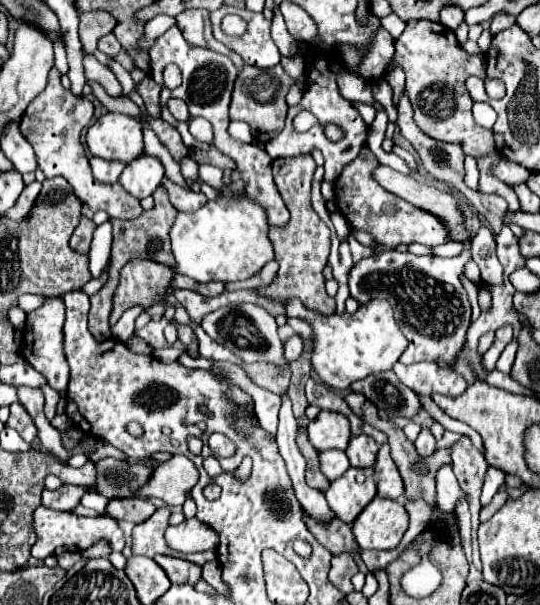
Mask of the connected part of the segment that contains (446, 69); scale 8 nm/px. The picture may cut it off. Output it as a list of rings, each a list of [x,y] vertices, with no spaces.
[[[412,20],[406,22],[404,34],[396,40],[396,54],[392,58],[392,66],[400,66],[406,74],[406,94],[412,102],[414,108],[414,120],[422,128],[424,134],[430,138],[442,140],[442,142],[454,142],[460,144],[464,154],[472,154],[474,158],[492,154],[496,150],[492,130],[486,130],[478,126],[472,118],[472,98],[466,90],[466,78],[476,75],[482,78],[486,77],[486,59],[483,55],[470,55],[456,40],[456,34],[448,30],[440,22],[430,22],[430,20]]]

